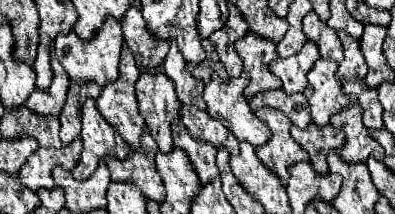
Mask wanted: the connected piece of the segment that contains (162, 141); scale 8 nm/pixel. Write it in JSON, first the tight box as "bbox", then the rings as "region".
{"bbox":[136,69,180,153],"region":[[[158,69],[156,73],[142,71],[136,83],[136,97],[140,115],[146,121],[160,153],[172,153],[172,125],[180,119],[180,101],[174,93],[172,81]]]}

